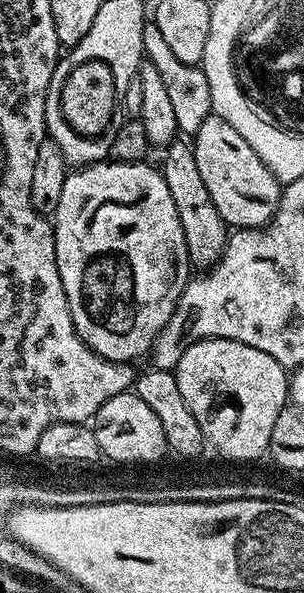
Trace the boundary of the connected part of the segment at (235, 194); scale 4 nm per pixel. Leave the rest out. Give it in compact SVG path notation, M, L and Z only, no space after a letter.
M211 113L192 137L192 146L200 177L208 188L208 197L212 197L212 205L216 205L227 225L234 229L265 227L274 218L282 199L283 184L270 172L268 165L256 157L256 149L252 149L228 121Z

